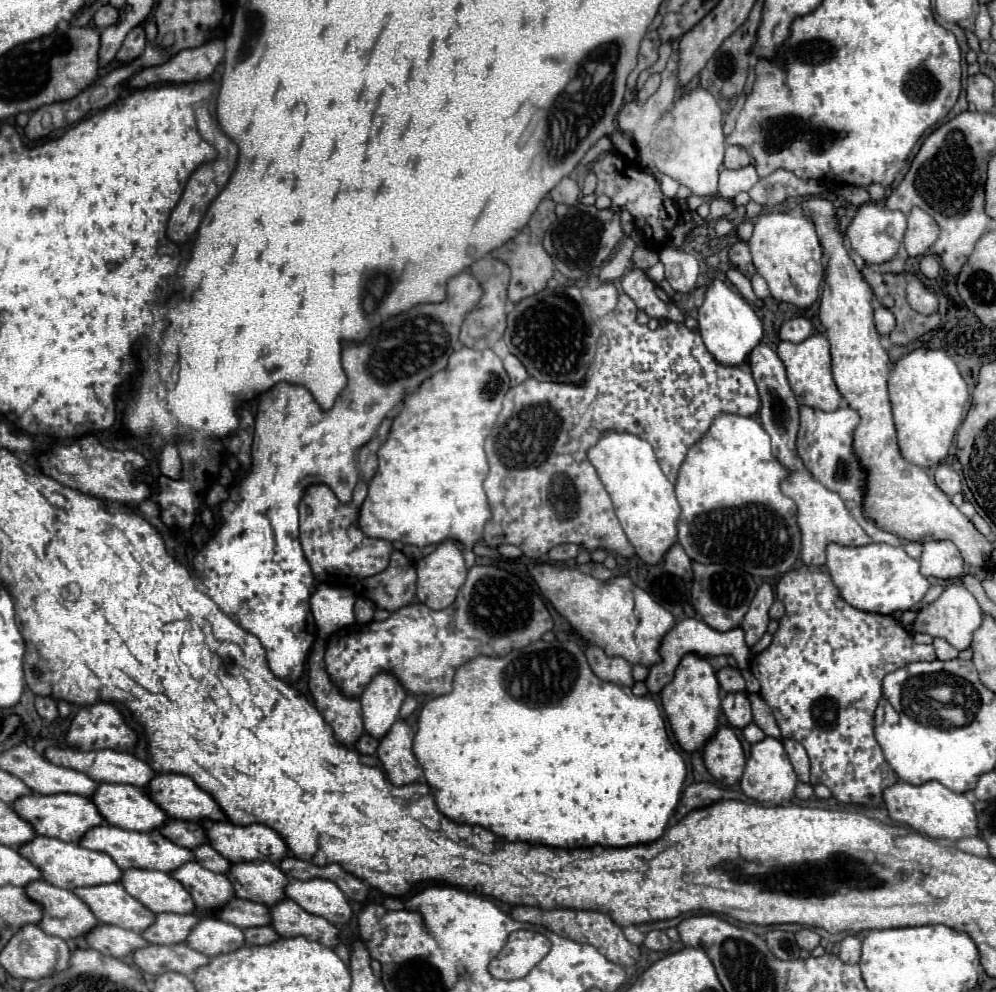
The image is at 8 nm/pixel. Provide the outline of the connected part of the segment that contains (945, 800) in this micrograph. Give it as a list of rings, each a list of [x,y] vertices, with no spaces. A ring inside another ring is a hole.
[[[898,780],[896,784],[884,788],[882,792],[888,814],[898,824],[908,824],[920,834],[926,834],[936,840],[958,840],[964,836],[978,836],[976,828],[976,810],[972,802],[964,794],[956,794],[942,786],[940,782],[924,782],[924,784],[908,784]]]

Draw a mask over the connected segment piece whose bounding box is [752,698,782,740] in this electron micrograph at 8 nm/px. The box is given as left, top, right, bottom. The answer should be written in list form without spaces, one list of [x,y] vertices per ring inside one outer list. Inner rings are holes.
[[[758,698],[758,710],[752,710],[752,712],[754,712],[754,722],[764,730],[766,736],[776,736],[778,740],[782,740],[780,730],[776,728],[776,720],[772,716],[772,710],[768,708],[768,704],[764,704],[762,698]]]

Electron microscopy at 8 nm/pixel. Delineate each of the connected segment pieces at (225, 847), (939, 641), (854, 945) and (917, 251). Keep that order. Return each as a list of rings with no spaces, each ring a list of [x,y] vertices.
[[[202,820],[202,828],[206,832],[208,844],[220,852],[226,860],[230,860],[232,864],[236,862],[254,862],[254,860],[268,860],[274,862],[282,860],[288,854],[288,848],[284,844],[284,840],[280,838],[278,832],[274,832],[272,828],[264,826],[264,824],[250,824],[250,826],[236,826],[232,822],[224,822],[224,820]]]
[[[934,638],[933,646],[936,648],[936,656],[940,660],[952,660],[952,658],[956,658],[956,650],[944,638]]]
[[[846,936],[840,942],[840,960],[844,960],[846,964],[856,964],[860,960],[860,938],[858,936]]]
[[[912,208],[908,214],[908,228],[904,234],[904,248],[910,258],[922,256],[936,242],[938,224],[920,208]]]

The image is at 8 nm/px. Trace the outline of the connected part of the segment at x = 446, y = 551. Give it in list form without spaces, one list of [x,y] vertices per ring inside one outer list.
[[[452,540],[442,542],[432,554],[418,560],[416,572],[416,596],[432,610],[444,610],[452,606],[468,574],[464,566],[464,556]]]

